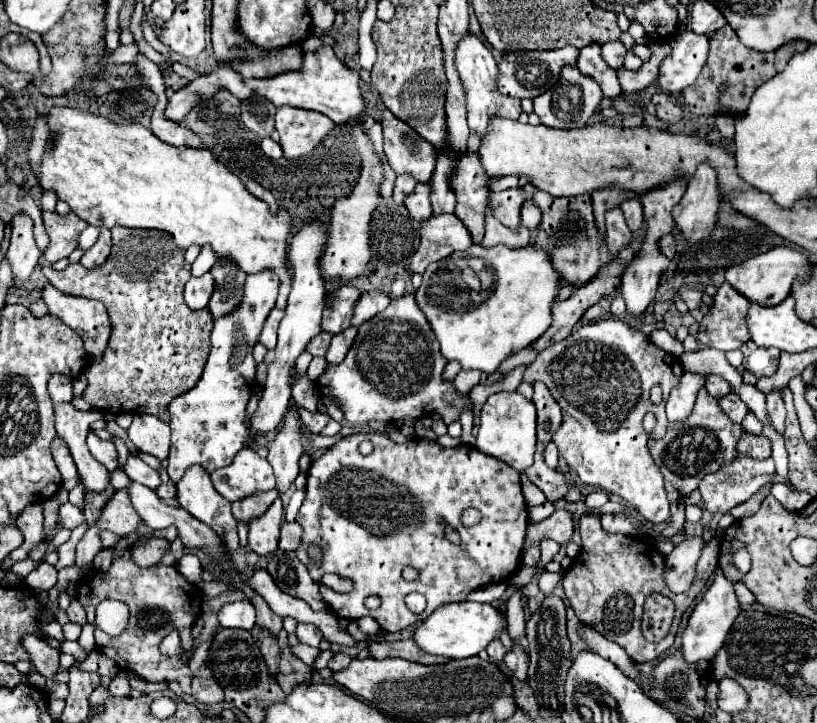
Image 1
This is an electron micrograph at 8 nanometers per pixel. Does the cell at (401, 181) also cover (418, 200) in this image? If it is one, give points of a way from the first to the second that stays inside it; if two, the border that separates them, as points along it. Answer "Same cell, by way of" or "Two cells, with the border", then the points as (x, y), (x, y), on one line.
Two cells, with the border (402, 206), (405, 202), (405, 199), (414, 191), (416, 184), (419, 183)

